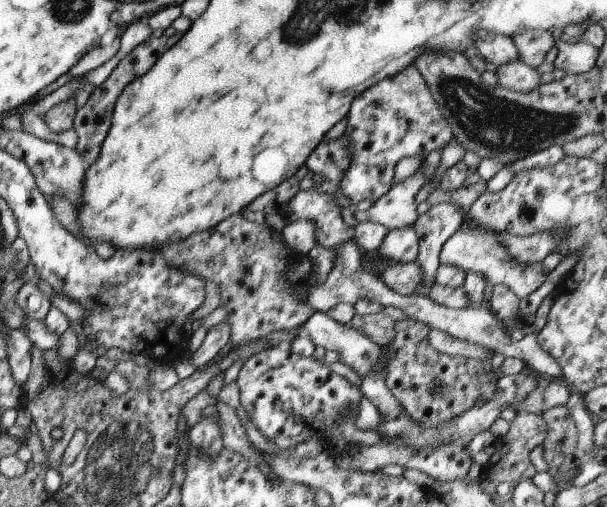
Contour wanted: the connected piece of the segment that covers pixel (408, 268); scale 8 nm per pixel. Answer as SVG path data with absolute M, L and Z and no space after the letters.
M412 261L388 264L378 277L390 290L401 295L412 295L418 284L422 284L420 276L420 268Z

